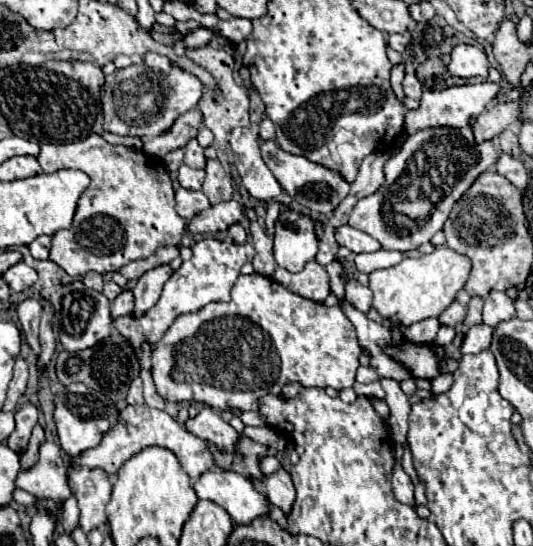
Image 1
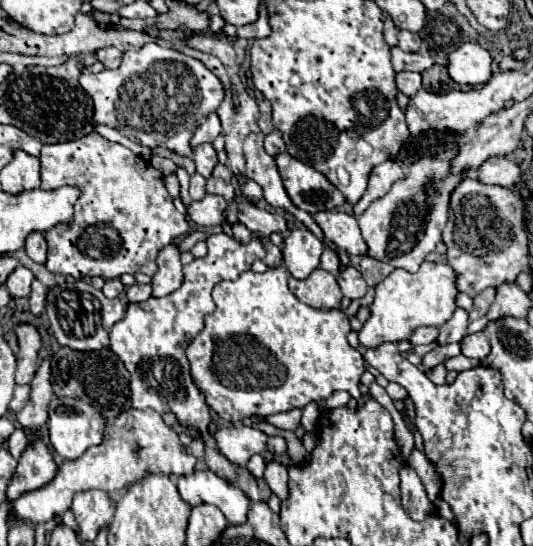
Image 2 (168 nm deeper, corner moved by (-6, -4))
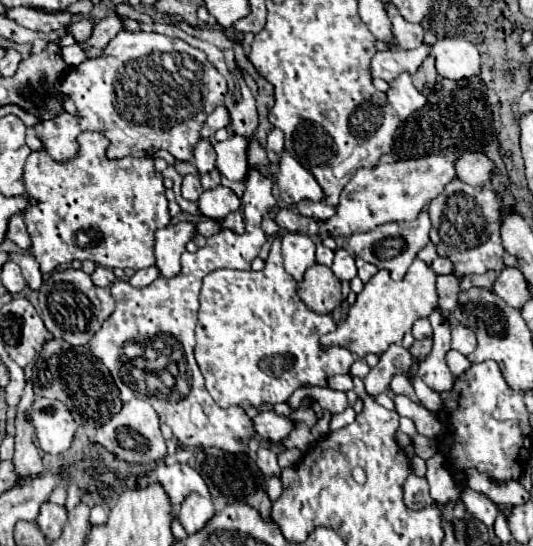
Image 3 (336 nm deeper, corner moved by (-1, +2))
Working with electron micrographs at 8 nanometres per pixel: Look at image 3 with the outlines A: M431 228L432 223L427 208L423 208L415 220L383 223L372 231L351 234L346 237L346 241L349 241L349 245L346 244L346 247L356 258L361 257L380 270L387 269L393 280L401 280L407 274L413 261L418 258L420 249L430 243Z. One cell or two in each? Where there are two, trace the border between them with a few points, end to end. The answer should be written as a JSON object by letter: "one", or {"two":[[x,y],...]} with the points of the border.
{"A":"one"}

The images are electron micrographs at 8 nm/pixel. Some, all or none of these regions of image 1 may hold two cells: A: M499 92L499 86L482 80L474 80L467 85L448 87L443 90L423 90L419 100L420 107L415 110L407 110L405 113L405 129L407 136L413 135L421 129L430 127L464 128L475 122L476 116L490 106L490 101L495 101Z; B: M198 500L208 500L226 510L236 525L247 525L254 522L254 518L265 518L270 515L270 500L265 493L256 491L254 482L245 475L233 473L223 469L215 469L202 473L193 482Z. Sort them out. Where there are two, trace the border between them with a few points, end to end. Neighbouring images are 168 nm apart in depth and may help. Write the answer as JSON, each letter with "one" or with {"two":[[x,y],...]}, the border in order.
{"A":"one","B":"one"}

